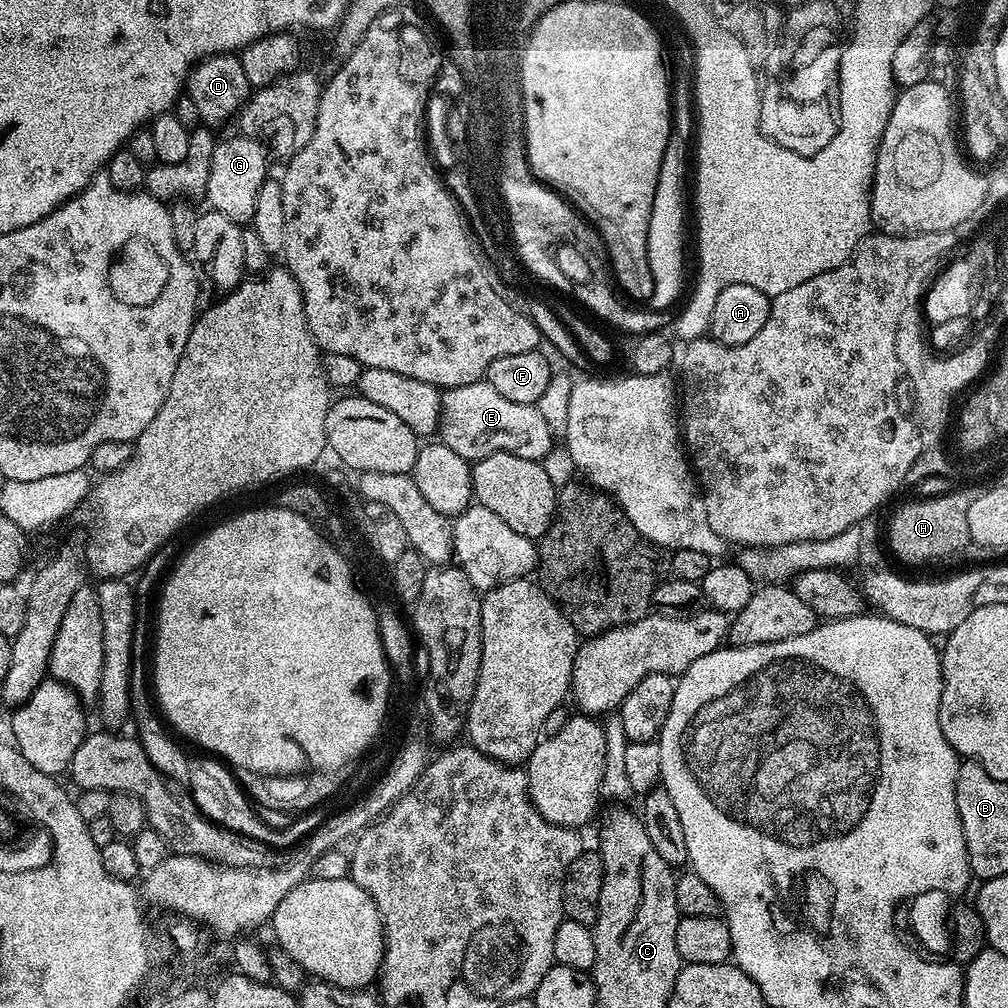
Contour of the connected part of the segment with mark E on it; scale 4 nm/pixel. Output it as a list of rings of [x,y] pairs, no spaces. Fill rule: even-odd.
[[[487,379],[447,389],[441,395],[438,436],[447,448],[454,450],[454,454],[469,462],[498,452],[543,461],[554,448],[552,427],[548,425],[546,418],[542,418],[539,407],[535,404],[510,402],[510,398],[498,394],[498,390],[494,390]]]

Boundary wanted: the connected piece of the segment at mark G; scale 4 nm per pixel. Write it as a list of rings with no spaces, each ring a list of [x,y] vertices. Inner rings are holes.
[[[235,134],[229,140],[215,145],[212,157],[208,159],[210,175],[207,178],[205,199],[209,200],[211,209],[226,214],[228,218],[239,224],[246,224],[253,216],[256,196],[262,183],[268,178],[269,153],[263,144],[251,140],[243,134]]]

